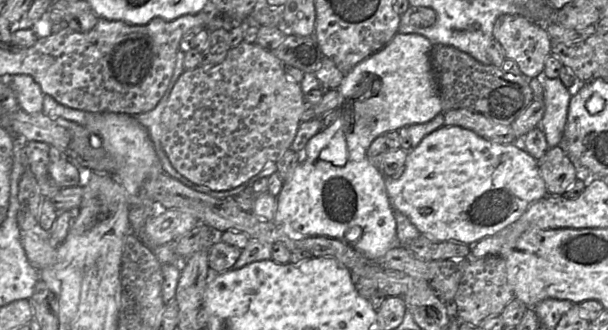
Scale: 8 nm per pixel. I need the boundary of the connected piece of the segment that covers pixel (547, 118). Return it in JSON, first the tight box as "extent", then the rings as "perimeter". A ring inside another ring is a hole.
{"extent":[540,77,572,148],"perimeter":[[[541,77],[544,89],[545,112],[540,127],[543,130],[549,148],[558,146],[564,136],[567,115],[572,92],[559,78]]]}

